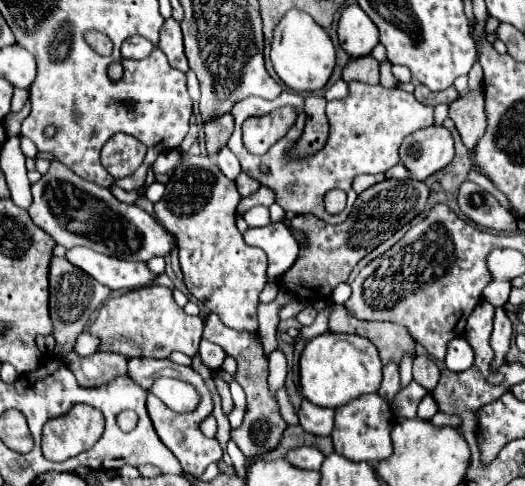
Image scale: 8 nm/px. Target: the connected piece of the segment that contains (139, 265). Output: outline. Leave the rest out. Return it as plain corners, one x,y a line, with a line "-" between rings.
85,246
69,248
65,258
111,290
143,288
155,284
157,280
157,274
151,272
145,262
125,262
113,256
101,256

